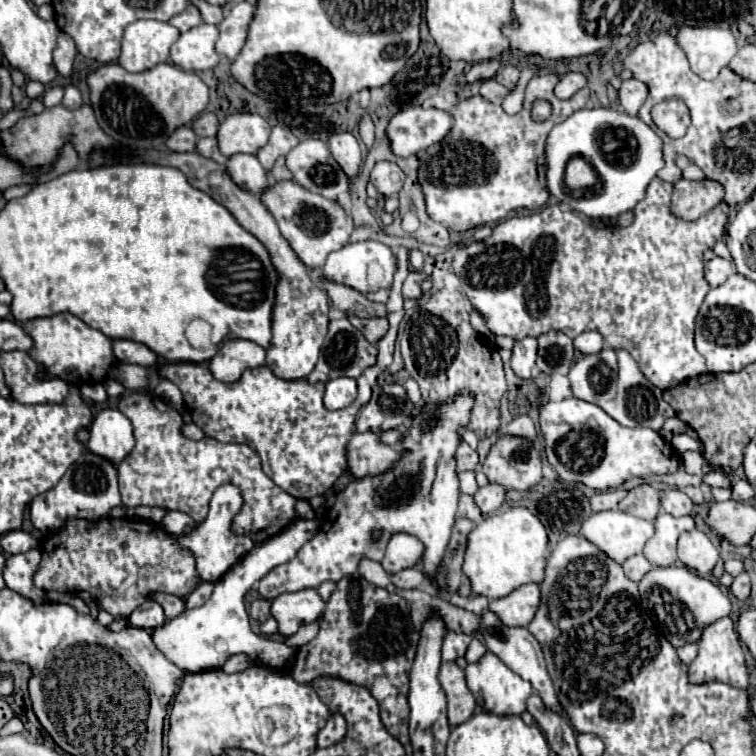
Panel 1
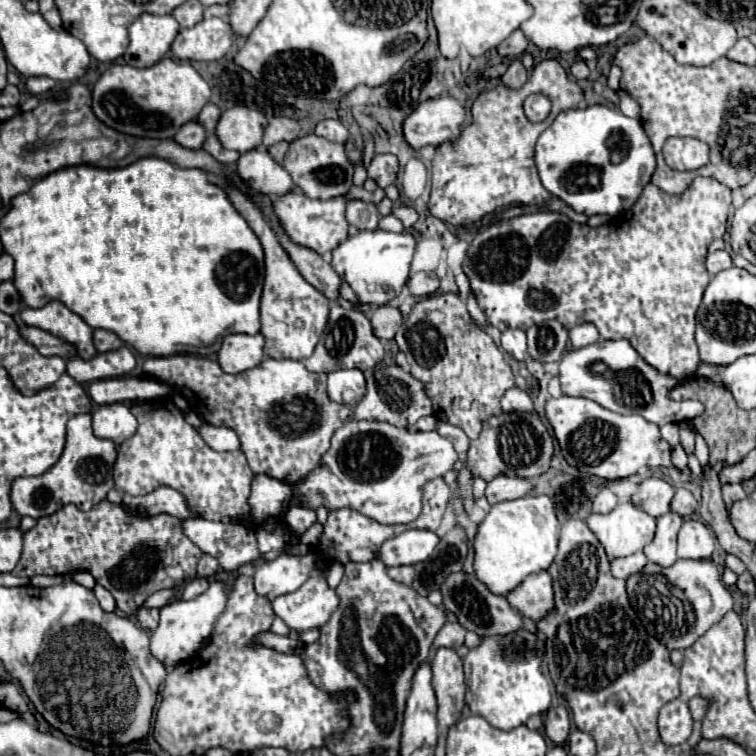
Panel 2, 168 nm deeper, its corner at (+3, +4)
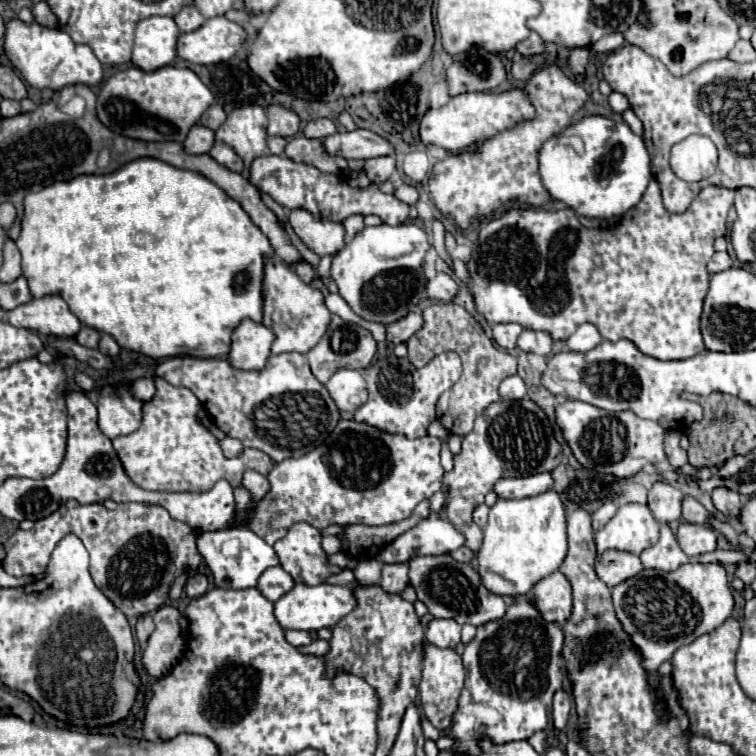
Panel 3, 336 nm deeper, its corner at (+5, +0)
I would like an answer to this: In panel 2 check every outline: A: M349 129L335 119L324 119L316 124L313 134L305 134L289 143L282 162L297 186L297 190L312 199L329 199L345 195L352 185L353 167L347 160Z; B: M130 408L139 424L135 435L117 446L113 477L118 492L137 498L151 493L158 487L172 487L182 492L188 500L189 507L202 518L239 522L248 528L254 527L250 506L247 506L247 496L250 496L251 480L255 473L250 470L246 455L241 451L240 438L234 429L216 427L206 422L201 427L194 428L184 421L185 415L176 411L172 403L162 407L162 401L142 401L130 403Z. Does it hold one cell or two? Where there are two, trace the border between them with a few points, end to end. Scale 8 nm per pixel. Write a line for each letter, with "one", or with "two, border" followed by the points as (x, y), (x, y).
A: two, border (313, 134), (318, 134), (336, 142), (343, 142), (347, 145)
B: two, border (198, 428), (199, 435), (215, 450), (230, 451), (240, 448)

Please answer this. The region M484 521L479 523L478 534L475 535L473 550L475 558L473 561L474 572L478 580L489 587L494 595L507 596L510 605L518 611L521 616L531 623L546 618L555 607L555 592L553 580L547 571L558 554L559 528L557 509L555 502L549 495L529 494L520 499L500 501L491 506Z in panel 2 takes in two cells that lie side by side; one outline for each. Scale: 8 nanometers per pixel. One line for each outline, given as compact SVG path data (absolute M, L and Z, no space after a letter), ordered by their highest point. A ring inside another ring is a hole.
M531 493L520 499L495 503L489 511L484 521L479 523L473 542L474 572L494 595L507 596L526 577L547 571L554 562L558 554L560 528L557 509L549 495Z
M548 571L533 573L507 595L510 605L531 623L546 618L555 607L553 580Z

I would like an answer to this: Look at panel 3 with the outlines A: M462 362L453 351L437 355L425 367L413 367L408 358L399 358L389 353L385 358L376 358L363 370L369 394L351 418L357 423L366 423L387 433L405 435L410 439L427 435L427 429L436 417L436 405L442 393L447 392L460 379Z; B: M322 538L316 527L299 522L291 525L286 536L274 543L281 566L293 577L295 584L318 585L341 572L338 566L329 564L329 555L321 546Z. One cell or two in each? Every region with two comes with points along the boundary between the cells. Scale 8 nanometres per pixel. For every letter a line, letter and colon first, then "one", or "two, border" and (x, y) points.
A: one
B: one

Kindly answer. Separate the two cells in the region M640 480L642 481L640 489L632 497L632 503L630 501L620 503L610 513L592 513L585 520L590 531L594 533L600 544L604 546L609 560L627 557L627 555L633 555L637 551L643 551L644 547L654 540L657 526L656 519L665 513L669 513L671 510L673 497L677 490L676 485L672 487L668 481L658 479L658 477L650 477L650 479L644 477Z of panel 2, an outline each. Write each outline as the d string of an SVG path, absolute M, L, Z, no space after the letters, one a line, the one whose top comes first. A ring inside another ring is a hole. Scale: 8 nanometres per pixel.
M644 477L640 480L642 481L640 489L632 497L632 503L655 519L669 513L677 490L676 485L672 487L668 481L658 477L650 477L650 479Z
M630 501L620 503L610 513L592 513L585 521L590 531L594 533L600 544L604 546L609 560L614 560L618 557L627 557L627 555L633 555L637 551L643 551L644 547L654 540L657 526L654 517L645 513L643 509L636 507Z

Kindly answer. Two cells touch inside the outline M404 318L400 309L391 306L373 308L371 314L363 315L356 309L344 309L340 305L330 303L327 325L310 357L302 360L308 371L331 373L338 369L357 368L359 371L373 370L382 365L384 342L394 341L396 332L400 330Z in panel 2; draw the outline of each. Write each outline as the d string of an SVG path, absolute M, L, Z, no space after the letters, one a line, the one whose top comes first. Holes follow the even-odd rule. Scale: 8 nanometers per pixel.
M330 303L327 325L310 357L302 360L308 371L331 373L338 369L357 368L359 371L373 370L382 365L384 357L384 341L374 335L369 317L356 311L344 309L340 305Z
M382 306L373 308L369 315L374 335L377 335L381 341L394 341L396 332L400 330L404 318L400 309L391 306Z

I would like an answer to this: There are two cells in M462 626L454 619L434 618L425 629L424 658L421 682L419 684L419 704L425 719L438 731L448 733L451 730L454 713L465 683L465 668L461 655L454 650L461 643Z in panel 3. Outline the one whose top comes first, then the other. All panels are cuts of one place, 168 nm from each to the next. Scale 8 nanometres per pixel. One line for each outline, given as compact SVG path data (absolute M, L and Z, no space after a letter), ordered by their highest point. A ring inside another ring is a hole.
M434 618L425 629L425 642L436 647L455 649L461 643L462 626L454 619Z
M427 642L423 644L424 658L421 682L419 684L419 704L425 719L438 731L448 733L451 730L454 713L465 683L465 668L461 655L454 649L436 647Z

